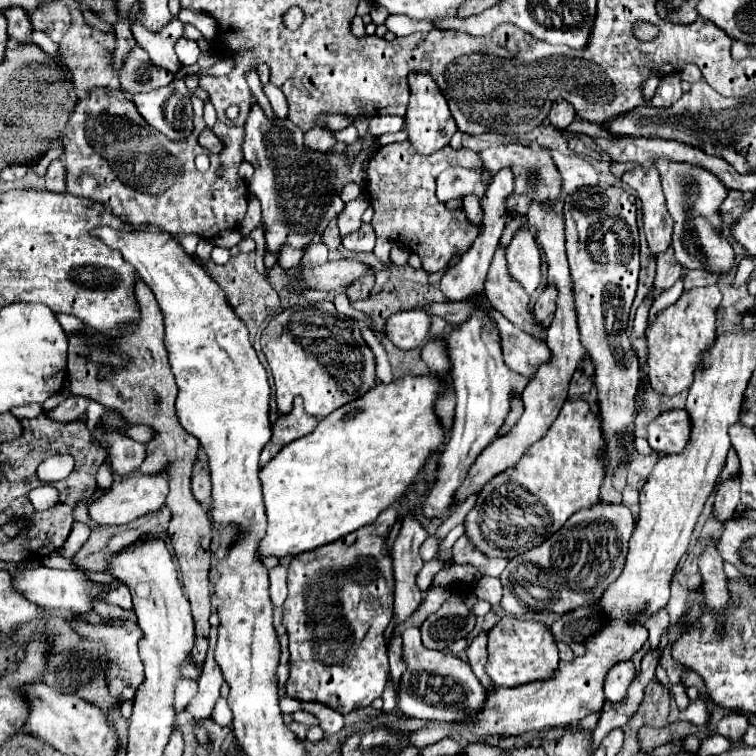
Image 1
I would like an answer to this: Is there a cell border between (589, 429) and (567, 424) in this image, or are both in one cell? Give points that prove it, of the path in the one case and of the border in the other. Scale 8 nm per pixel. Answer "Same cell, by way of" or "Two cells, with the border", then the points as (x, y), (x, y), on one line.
Same cell, by way of (578, 423)

